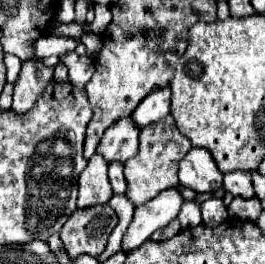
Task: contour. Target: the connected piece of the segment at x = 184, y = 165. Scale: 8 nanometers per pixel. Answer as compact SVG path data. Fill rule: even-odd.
M195 147L179 161L179 181L197 193L215 193L223 187L223 173L207 149Z

